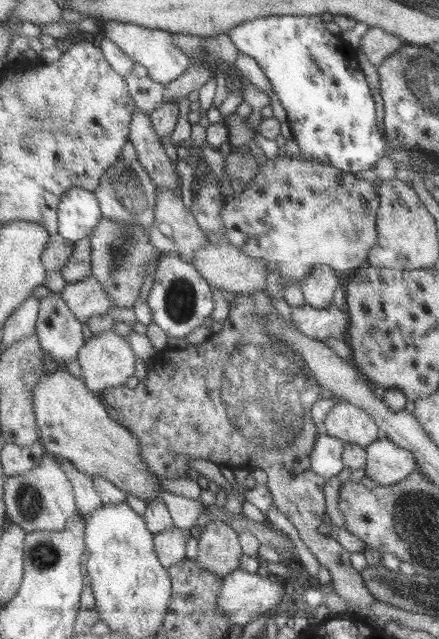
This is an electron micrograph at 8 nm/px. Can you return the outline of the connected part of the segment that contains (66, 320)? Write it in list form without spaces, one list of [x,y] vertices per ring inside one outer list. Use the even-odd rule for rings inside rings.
[[[49,291],[46,297],[39,298],[35,334],[39,336],[43,350],[58,365],[64,366],[78,359],[79,350],[86,345],[81,332],[83,326],[60,293]]]

